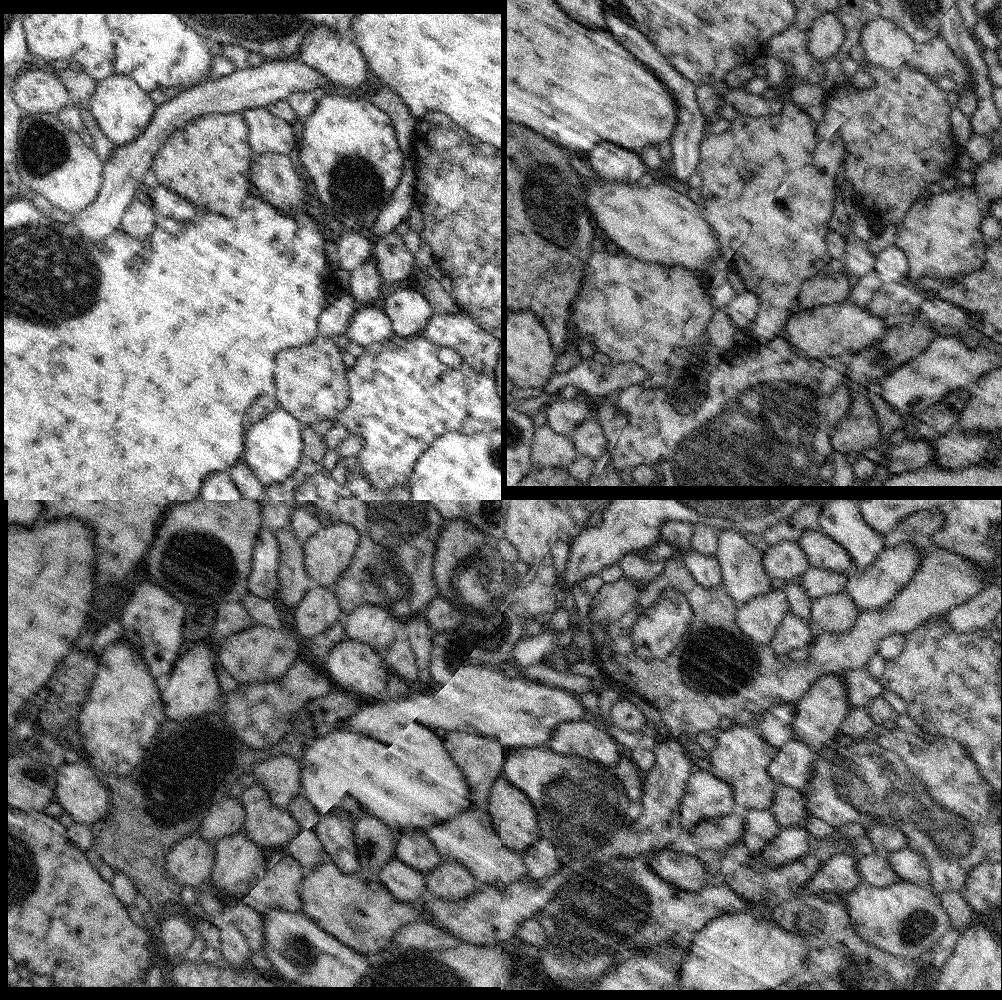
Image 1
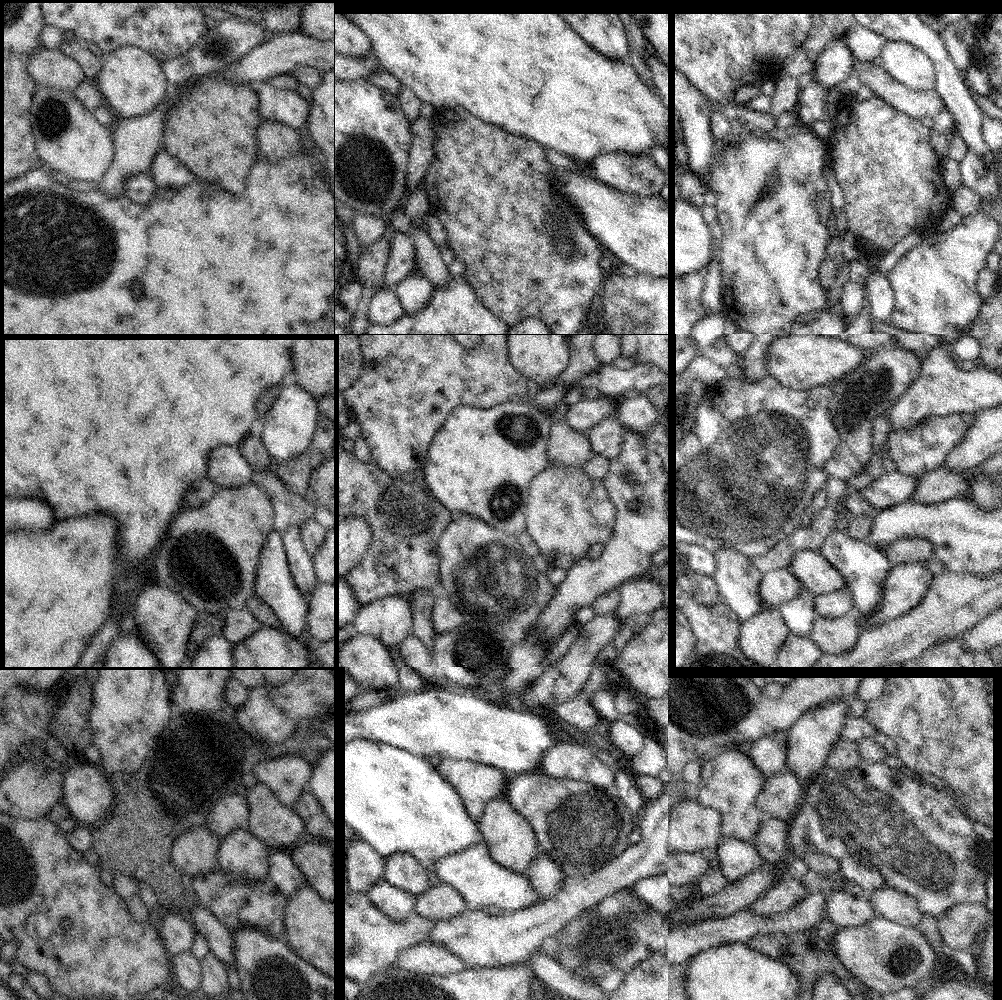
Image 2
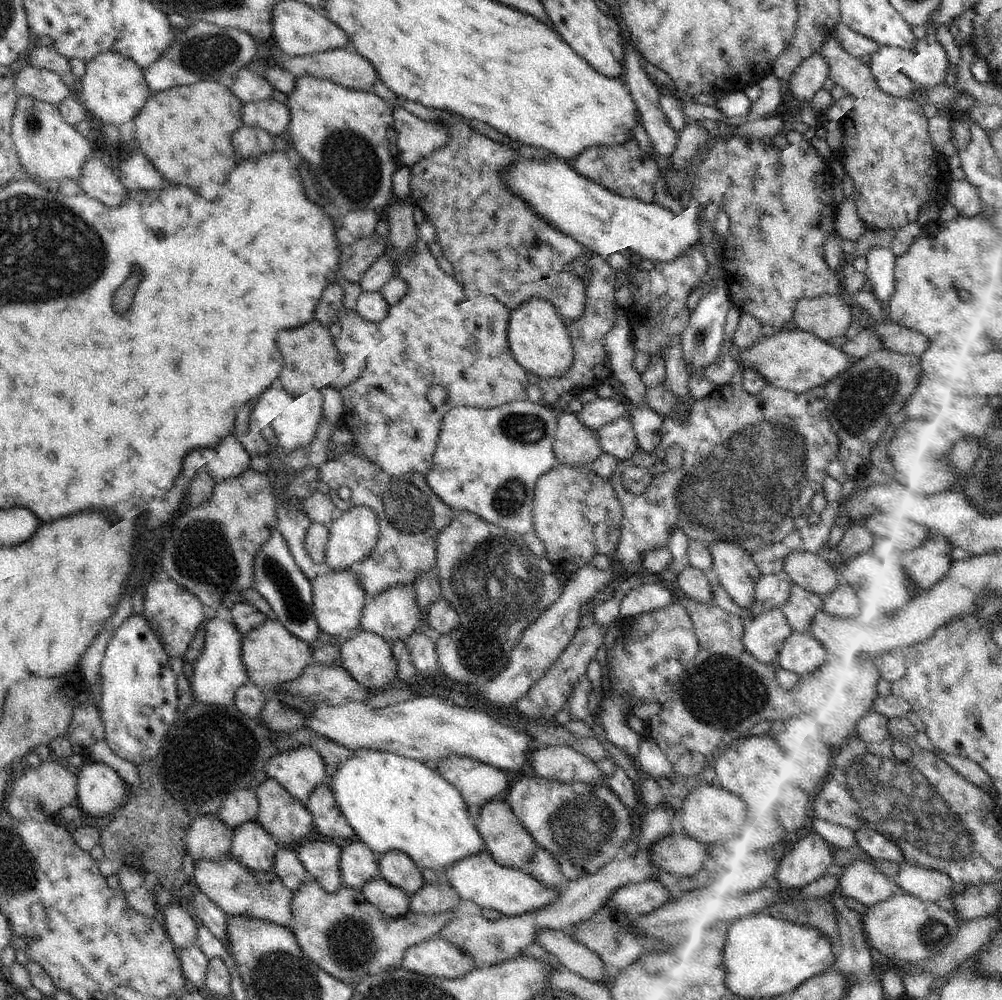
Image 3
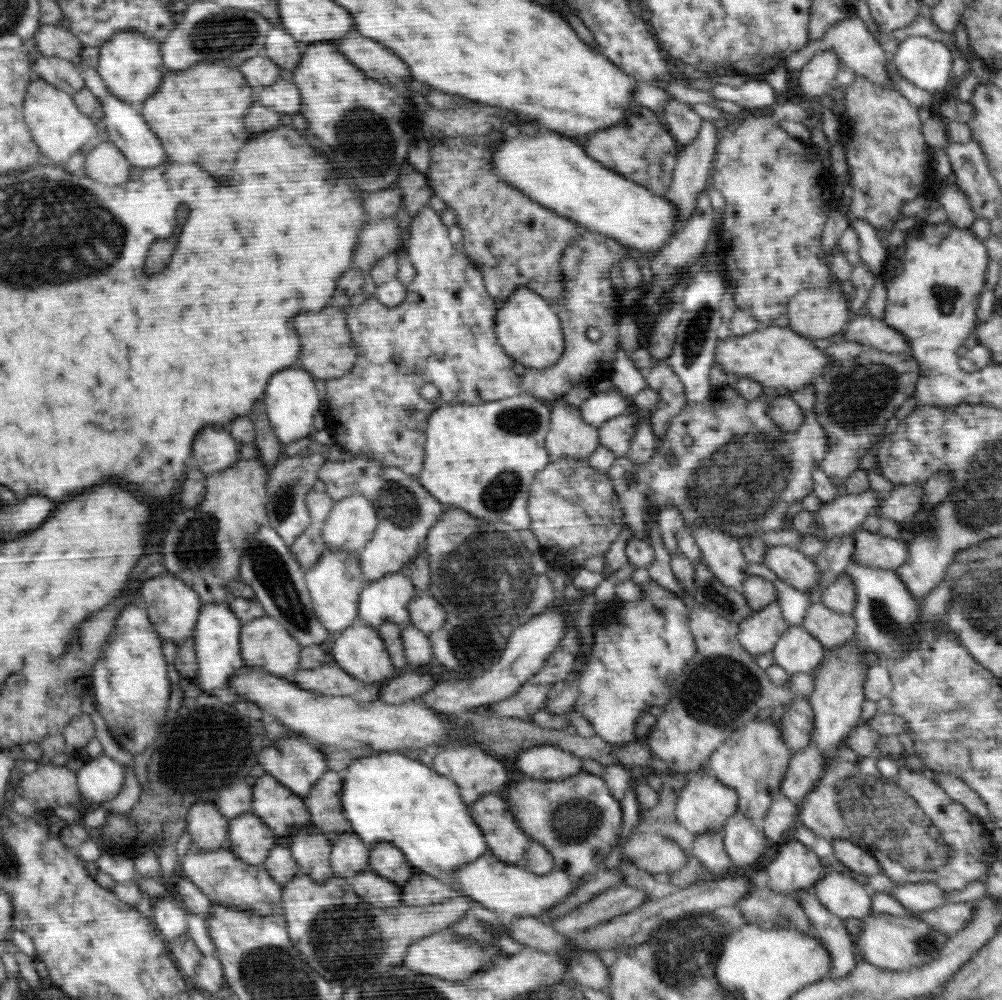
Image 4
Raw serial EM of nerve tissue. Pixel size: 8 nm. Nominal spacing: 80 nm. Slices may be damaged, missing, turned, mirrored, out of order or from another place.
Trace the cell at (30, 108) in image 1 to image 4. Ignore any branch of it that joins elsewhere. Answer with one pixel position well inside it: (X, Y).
(60, 72)

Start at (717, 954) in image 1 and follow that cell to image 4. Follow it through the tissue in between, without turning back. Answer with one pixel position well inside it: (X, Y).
(770, 966)

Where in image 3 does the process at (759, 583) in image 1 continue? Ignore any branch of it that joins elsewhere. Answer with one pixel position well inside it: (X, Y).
(737, 571)

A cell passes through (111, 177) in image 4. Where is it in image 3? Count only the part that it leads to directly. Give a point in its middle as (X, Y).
(97, 180)

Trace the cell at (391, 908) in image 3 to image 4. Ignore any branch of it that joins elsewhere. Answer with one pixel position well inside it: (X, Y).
(376, 890)

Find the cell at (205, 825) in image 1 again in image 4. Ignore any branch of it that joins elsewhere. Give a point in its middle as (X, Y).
(235, 800)

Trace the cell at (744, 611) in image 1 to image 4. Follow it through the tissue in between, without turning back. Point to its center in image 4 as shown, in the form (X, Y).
(759, 633)

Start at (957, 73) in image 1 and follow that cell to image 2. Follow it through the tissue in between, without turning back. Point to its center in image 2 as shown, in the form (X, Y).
(922, 105)

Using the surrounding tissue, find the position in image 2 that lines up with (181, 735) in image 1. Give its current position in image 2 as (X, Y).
(184, 737)

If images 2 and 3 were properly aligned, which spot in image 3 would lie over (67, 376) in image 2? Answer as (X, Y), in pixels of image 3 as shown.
(48, 384)

